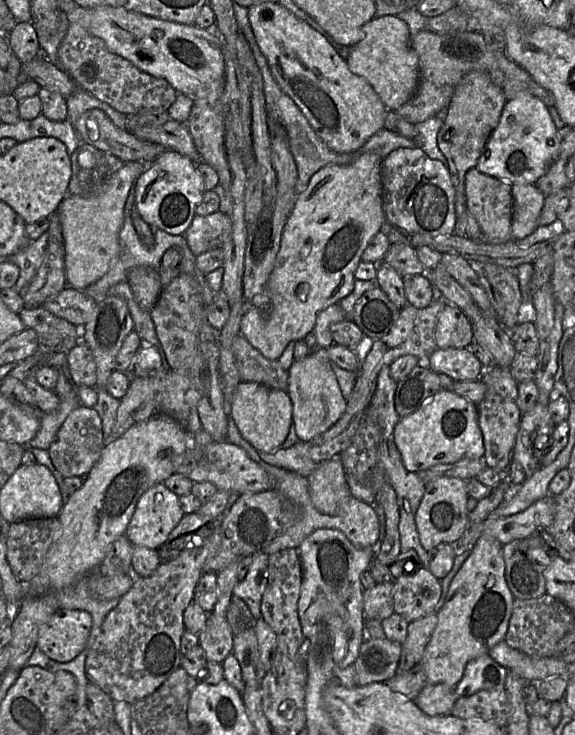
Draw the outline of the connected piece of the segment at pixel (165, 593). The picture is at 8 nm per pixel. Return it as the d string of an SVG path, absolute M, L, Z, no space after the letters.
M214 520L214 529L203 540L191 544L180 555L169 562L161 562L148 577L135 582L123 595L117 606L106 616L100 634L94 641L85 662L89 682L98 686L113 701L129 704L153 693L181 665L181 638L185 632L184 612L194 601L195 587L203 574L205 562L215 556L221 545L220 522Z

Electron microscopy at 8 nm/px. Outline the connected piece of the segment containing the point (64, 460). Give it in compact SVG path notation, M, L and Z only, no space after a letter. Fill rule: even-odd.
M79 405L63 423L48 452L55 468L64 478L82 477L92 470L105 446L100 416L94 408Z

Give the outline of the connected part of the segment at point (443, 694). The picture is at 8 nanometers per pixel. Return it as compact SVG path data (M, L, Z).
M426 684L414 699L414 703L429 716L451 714L458 697L455 687L446 684Z

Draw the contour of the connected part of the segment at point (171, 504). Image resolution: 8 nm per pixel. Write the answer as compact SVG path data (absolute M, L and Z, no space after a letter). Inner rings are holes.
M156 483L139 498L125 536L133 546L158 550L183 515L179 496Z

